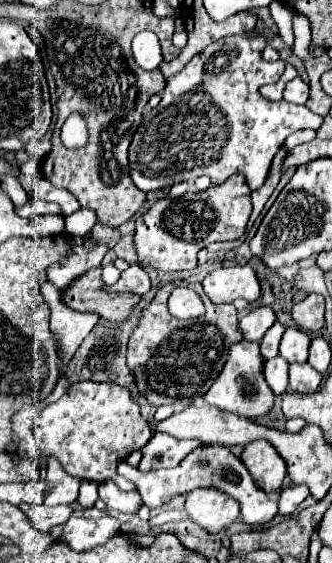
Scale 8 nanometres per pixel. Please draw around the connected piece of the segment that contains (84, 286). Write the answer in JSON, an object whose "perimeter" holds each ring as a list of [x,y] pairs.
{"perimeter":[[[97,267],[85,271],[85,275],[77,277],[63,293],[63,305],[85,311],[85,313],[97,313],[99,317],[113,321],[113,323],[123,323],[127,321],[131,309],[141,301],[139,295],[131,293],[117,293],[109,295],[101,291],[103,279],[101,271]]]}

